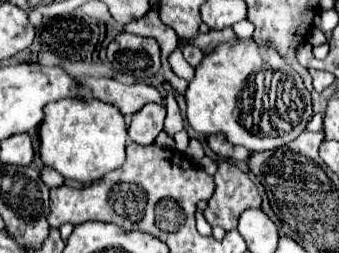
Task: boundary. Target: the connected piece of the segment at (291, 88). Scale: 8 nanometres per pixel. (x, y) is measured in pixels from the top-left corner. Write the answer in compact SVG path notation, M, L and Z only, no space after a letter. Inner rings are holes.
M237 39L219 45L213 53L203 57L201 65L195 69L195 77L191 79L187 91L187 121L201 135L221 133L233 145L243 145L249 151L265 151L273 147L281 147L293 141L309 123L311 109L311 93L305 89L301 77L285 65L285 61L267 45L259 45L253 39Z

